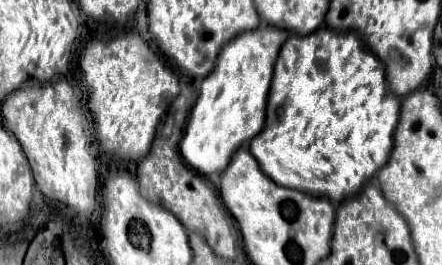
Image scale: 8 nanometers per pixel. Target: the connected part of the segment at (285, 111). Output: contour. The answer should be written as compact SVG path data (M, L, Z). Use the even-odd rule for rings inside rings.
M326 25L318 29L318 33L310 33L310 37L292 33L282 45L274 65L266 123L262 133L250 141L250 153L254 153L260 169L274 183L340 203L344 197L356 195L388 161L398 113L400 97L390 93L382 61L362 45L362 39L356 33L336 31Z

